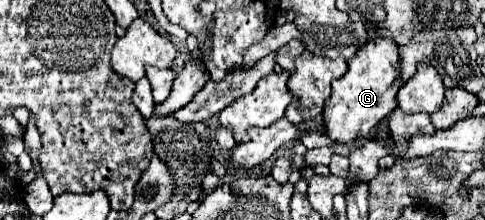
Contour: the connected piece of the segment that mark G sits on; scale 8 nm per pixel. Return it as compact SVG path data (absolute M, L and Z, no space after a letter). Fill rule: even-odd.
M373 39L349 61L345 77L333 81L331 97L325 101L323 125L325 135L333 143L349 143L367 137L369 131L397 107L395 95L401 87L401 67L399 67L399 47L393 39Z

